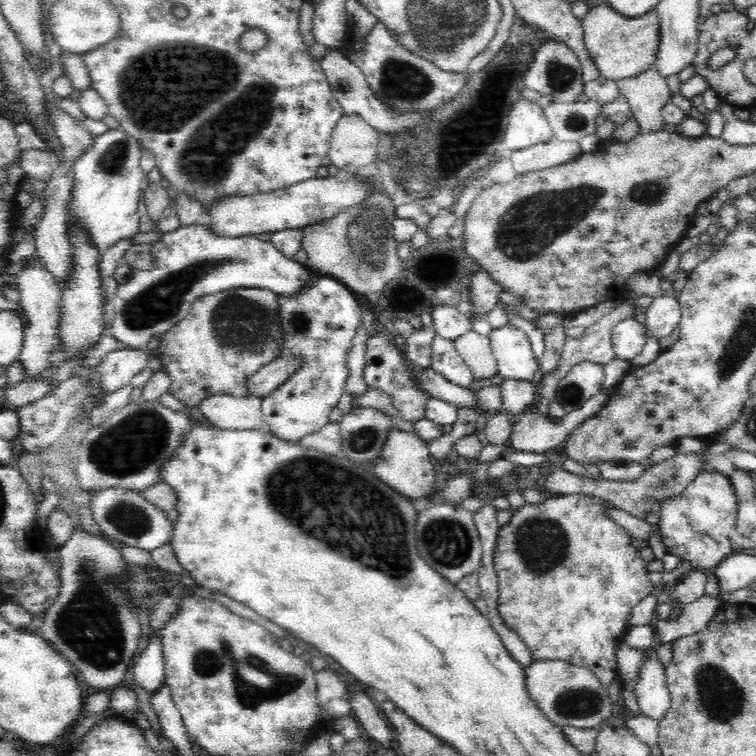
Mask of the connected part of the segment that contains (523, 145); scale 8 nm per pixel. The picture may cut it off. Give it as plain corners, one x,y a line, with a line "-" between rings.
521,96
512,104
504,144
510,150
525,150
533,145
548,143
553,138
549,120
543,108

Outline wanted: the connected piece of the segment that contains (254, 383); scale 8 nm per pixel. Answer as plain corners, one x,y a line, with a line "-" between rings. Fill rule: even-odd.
301,358
274,359
249,376
245,388
254,396
265,397
283,385
300,365

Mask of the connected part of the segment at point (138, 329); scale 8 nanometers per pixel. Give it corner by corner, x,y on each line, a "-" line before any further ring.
197,222
190,226
180,226
174,231
164,233
158,242
151,244
150,252
154,259
152,270
136,270
131,272
129,280
118,284
114,297
110,302
110,335
113,336
122,349
138,350
148,346
152,338
161,338
166,330
176,326
188,316
192,303
208,294
220,293
230,289
268,289
278,295
295,295
306,285
317,272
300,265
295,259
286,258
269,240
255,235
226,237
216,235
206,223

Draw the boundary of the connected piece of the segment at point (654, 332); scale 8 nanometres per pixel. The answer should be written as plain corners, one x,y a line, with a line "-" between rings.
670,293
656,297
644,311
642,317
648,332
657,340
670,336
681,322
681,306
679,299

